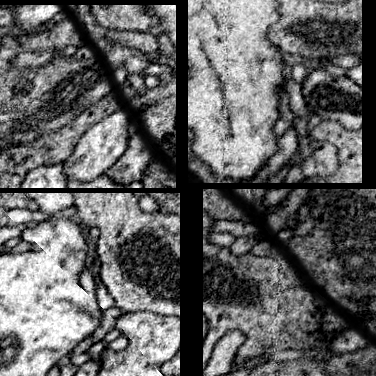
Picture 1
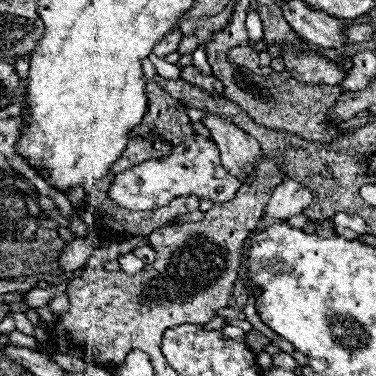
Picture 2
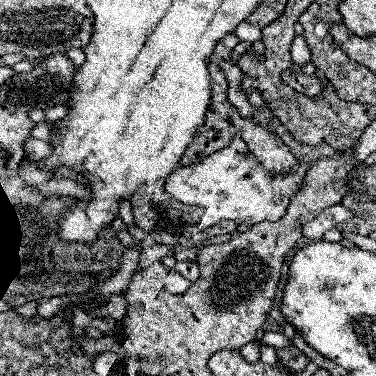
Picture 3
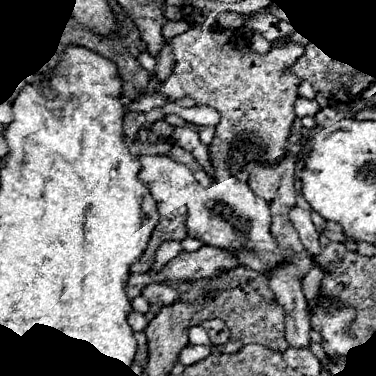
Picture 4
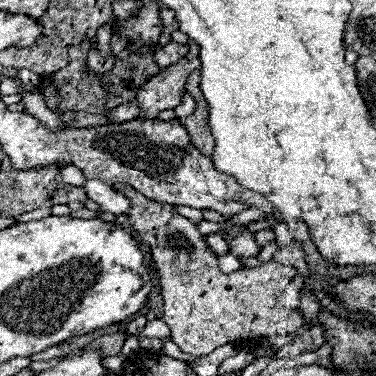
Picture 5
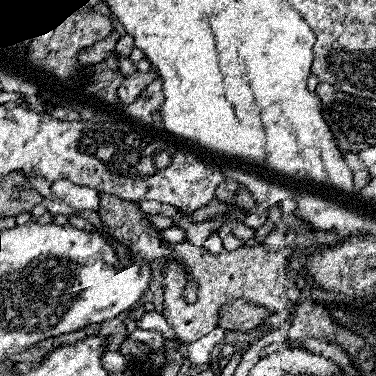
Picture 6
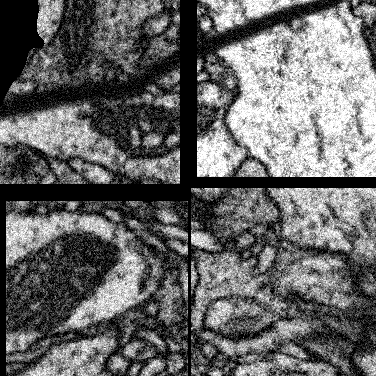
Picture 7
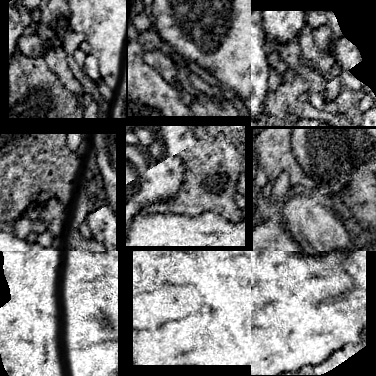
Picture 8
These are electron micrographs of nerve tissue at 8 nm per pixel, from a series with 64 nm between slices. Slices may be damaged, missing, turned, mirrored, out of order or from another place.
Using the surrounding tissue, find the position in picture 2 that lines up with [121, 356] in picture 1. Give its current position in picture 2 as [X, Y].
[237, 345]

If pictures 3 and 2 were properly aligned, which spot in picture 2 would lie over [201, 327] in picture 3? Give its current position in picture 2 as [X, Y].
[158, 309]

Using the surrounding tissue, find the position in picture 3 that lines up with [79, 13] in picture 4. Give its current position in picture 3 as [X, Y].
[34, 271]

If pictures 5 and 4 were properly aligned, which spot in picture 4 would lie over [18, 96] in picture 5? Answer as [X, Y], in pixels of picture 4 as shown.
[308, 341]

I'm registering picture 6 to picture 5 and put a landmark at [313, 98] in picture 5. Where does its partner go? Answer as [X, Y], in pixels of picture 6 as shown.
[277, 135]

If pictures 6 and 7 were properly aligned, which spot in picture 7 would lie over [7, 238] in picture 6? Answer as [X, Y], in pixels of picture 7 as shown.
[36, 219]

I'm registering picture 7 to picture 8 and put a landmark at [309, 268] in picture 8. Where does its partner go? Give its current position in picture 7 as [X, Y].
[347, 263]

